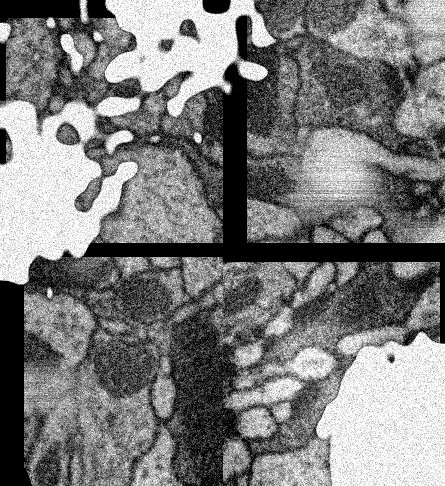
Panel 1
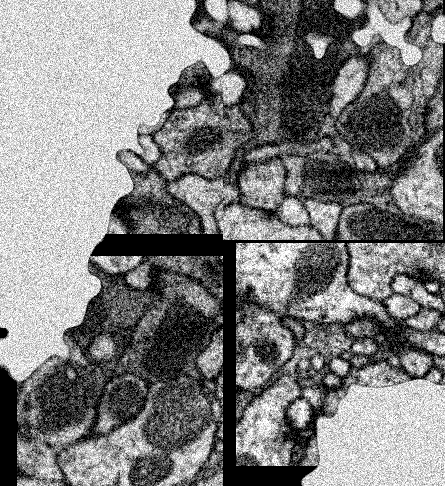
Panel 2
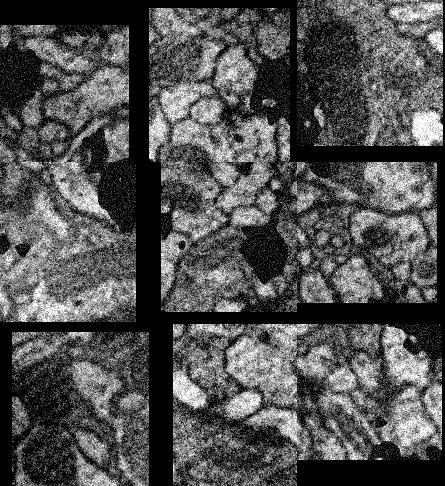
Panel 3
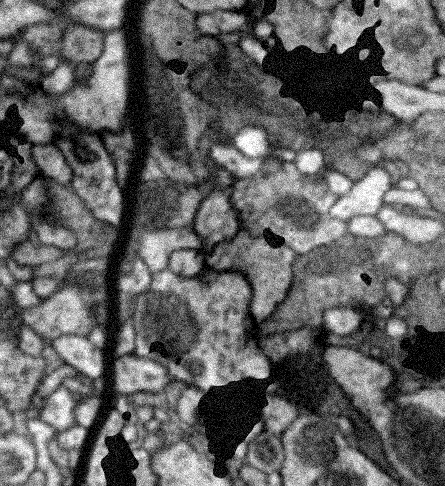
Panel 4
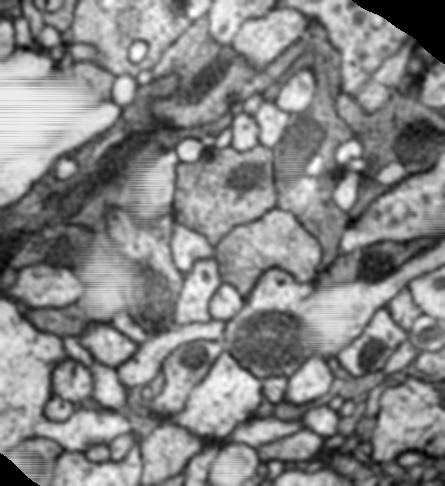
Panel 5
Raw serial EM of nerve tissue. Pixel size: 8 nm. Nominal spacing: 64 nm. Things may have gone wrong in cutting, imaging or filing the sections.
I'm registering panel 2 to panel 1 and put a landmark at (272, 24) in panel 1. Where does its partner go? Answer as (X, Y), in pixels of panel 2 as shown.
(135, 391)

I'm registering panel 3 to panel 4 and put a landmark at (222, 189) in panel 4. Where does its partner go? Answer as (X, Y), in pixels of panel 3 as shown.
(243, 39)

